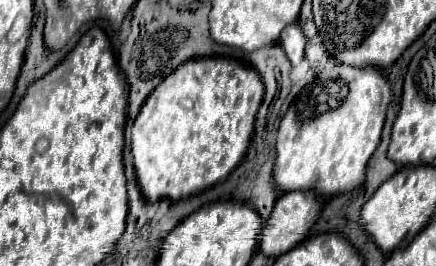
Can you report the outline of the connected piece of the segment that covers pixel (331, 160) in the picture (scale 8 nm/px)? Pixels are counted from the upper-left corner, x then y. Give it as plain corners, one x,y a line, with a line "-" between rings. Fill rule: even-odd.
335,66
307,84
289,106
277,132
273,178
283,192
315,188
319,196
349,192
363,182
365,166
379,146
385,112
391,104
387,78
371,66
-
347,86
347,96
345,96

